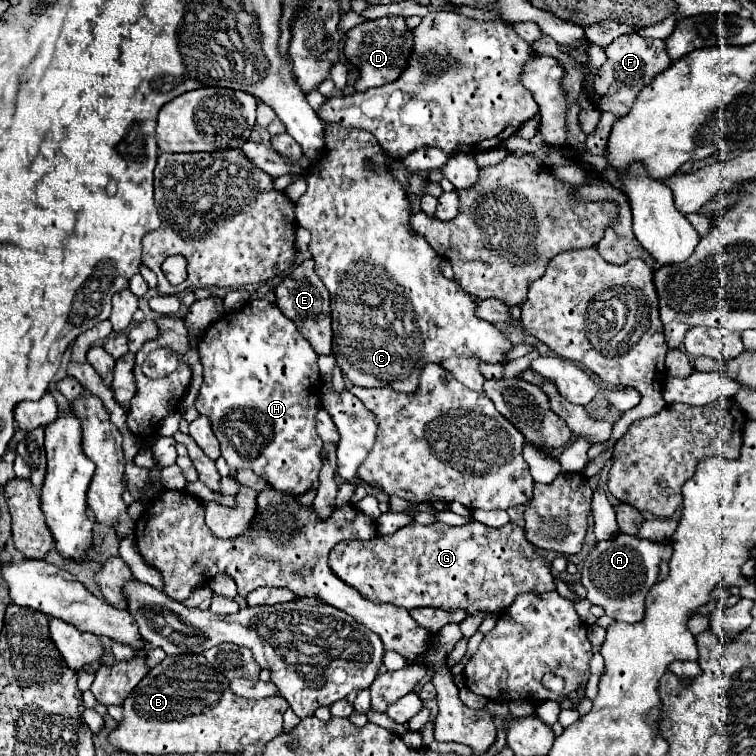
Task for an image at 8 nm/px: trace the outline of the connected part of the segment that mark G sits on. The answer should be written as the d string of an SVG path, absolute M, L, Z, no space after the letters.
M474 518L464 526L446 526L438 522L420 526L416 522L410 522L392 536L380 536L376 542L358 542L358 540L338 542L330 552L328 564L332 572L340 576L340 580L354 586L364 598L380 604L390 602L406 610L430 606L448 612L464 610L468 616L476 616L480 612L498 614L506 610L520 592L542 594L556 588L550 562L538 552L534 544L526 540L524 530L514 522L508 522L506 526L500 528L490 528Z

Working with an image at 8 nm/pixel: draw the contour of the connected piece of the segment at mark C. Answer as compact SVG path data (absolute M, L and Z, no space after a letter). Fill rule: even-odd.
M326 124L324 128L324 156L318 164L310 166L310 172L306 176L308 182L308 190L306 194L296 202L296 220L298 226L306 228L312 234L312 240L308 244L308 250L316 262L316 274L318 278L324 282L324 286L330 292L330 300L332 300L332 330L334 330L334 358L344 374L344 378L348 382L352 382L354 386L364 386L364 388L382 388L382 386L390 386L396 392L406 392L406 394L414 394L418 390L420 384L420 372L428 362L442 362L450 356L480 356L486 362L504 362L504 354L512 348L512 344L508 342L508 338L496 330L490 322L480 320L474 316L474 300L470 294L466 294L462 290L462 286L454 280L444 278L444 274L440 272L438 264L440 264L440 256L434 252L434 248L430 248L430 244L412 232L410 228L410 204L406 200L406 192L404 188L394 180L394 176L390 174L390 170L384 164L384 152L378 144L378 140L374 136L370 136L370 132L364 130L348 130L344 126L338 124ZM366 158L370 158L374 162L374 170L366 168Z

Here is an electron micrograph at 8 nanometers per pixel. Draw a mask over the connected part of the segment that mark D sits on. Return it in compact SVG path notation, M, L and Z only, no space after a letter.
M386 16L378 20L364 20L354 26L344 36L344 56L348 64L358 72L356 92L366 92L370 88L378 88L384 84L392 84L406 70L410 54L414 48L414 34L408 28L404 16Z

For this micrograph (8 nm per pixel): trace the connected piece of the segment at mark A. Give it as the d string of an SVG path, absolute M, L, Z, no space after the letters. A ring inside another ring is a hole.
M618 534L598 542L580 568L580 582L588 592L588 600L604 608L606 616L622 622L640 622L644 616L644 598L658 580L660 560L670 560L668 542L650 542L636 536Z

